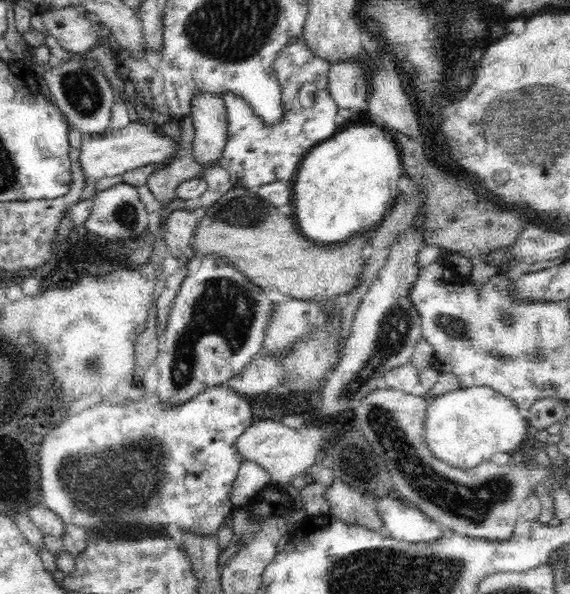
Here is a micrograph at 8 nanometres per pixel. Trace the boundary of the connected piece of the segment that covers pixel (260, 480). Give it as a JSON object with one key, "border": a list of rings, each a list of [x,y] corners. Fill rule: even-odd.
{"border":[[[244,462],[239,468],[239,473],[233,481],[228,499],[236,509],[248,503],[258,490],[264,489],[272,483],[266,470],[261,469],[256,462]]]}

